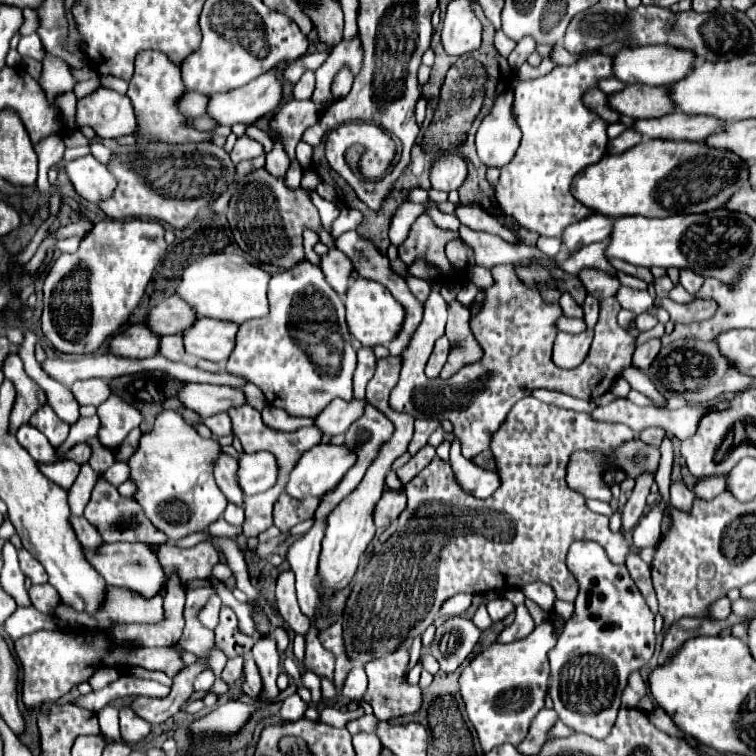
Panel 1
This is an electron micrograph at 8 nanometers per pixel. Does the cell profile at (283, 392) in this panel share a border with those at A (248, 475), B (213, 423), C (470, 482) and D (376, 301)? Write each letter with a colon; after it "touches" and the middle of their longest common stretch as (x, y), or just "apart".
A: apart
B: apart
C: apart
D: touches (345, 318)

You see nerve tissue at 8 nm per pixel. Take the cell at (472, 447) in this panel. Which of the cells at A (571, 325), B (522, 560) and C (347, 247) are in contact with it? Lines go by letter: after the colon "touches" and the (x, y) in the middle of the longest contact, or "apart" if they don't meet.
A: touches (555, 322)
B: touches (505, 418)
C: touches (415, 329)

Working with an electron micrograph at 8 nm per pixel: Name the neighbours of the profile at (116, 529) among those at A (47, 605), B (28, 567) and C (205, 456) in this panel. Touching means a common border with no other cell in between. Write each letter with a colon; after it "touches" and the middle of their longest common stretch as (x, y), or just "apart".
A: apart
B: apart
C: touches (148, 519)

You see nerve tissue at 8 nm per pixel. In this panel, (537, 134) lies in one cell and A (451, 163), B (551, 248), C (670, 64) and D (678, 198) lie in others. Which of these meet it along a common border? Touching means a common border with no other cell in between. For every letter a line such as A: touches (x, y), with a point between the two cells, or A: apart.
A: apart
B: touches (550, 236)
C: touches (611, 64)
D: touches (571, 182)

